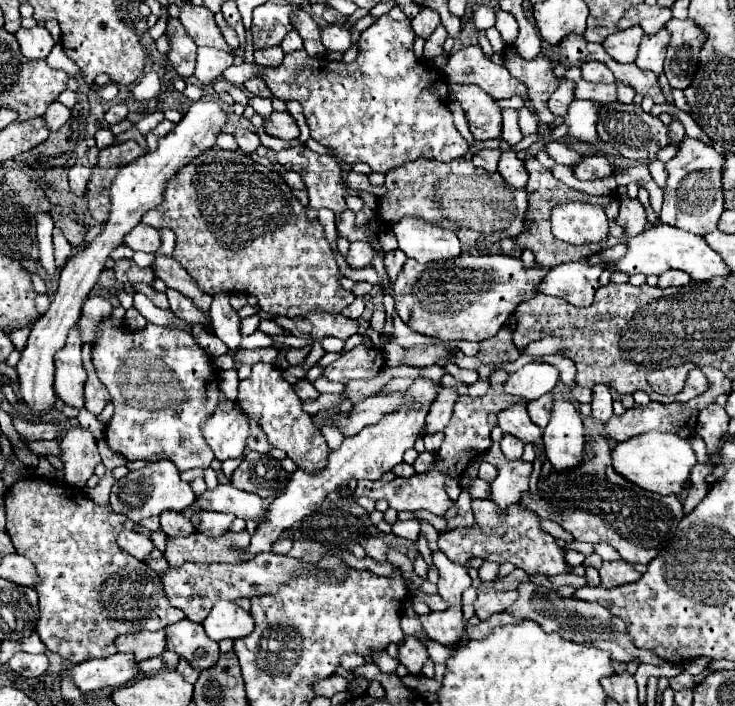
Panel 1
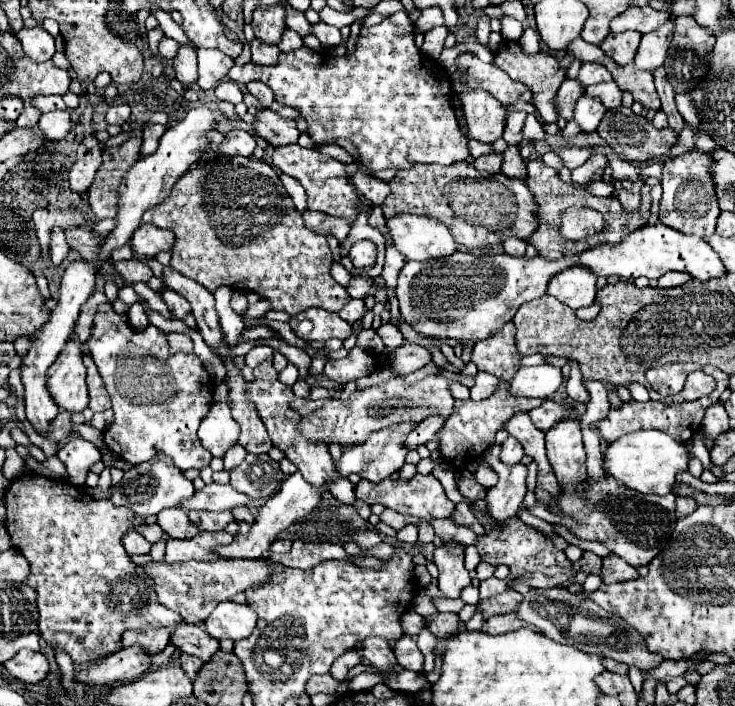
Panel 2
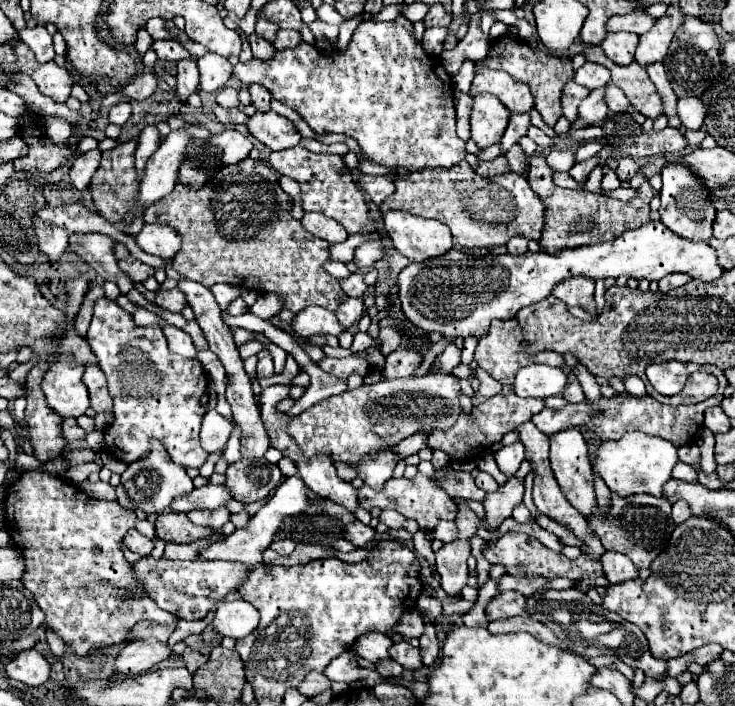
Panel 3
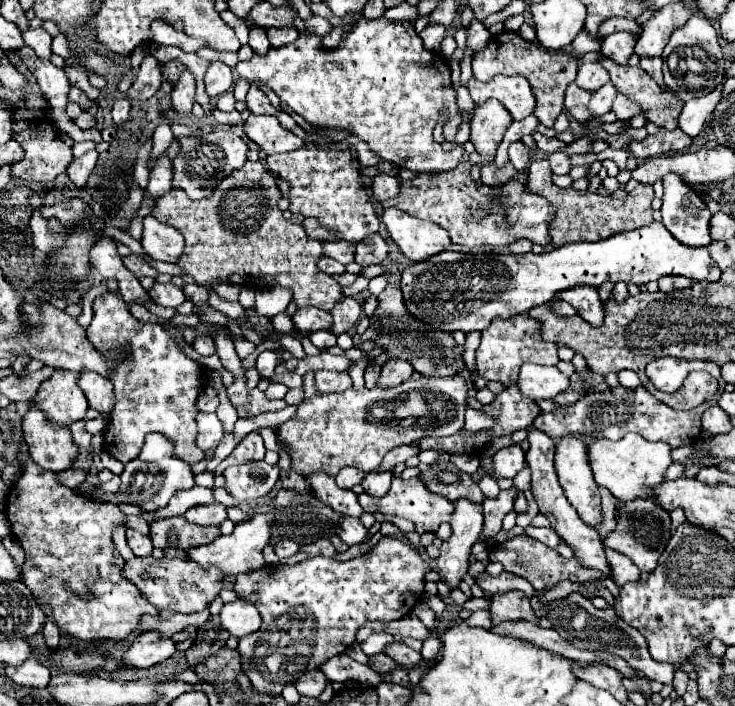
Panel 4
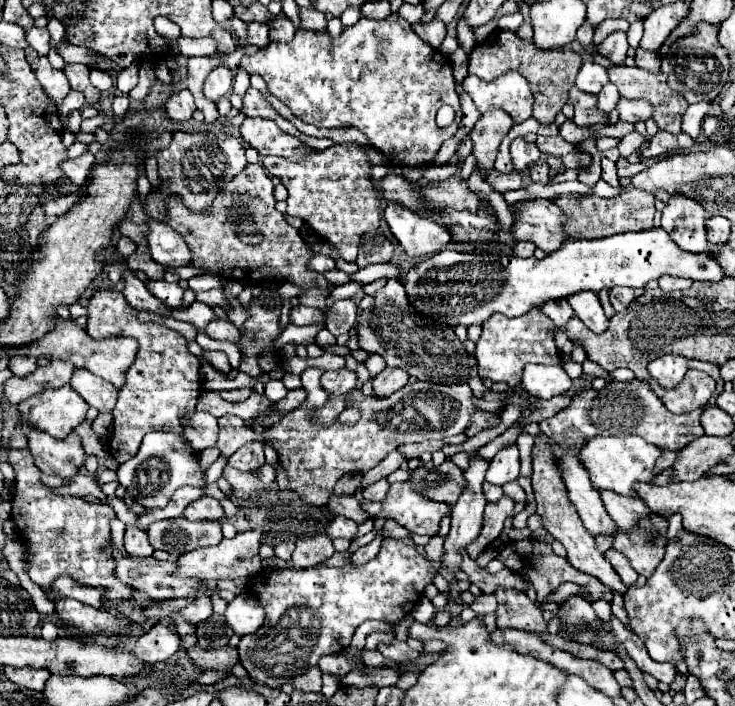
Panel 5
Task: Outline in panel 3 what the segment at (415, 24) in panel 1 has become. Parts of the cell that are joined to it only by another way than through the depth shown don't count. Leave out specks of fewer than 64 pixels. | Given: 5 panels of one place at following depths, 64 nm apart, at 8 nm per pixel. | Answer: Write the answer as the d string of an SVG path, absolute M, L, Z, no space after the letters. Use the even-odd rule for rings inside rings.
M434 4L430 6L426 18L424 18L424 28L432 28L432 26L448 26L450 24L450 16L446 14L442 4Z

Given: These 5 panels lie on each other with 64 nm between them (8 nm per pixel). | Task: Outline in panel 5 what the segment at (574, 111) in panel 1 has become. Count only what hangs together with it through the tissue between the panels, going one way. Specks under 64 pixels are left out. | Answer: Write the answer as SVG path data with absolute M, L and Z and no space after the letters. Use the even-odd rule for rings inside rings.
M608 82L608 84L606 84L606 86L600 90L600 94L598 94L598 102L596 102L596 108L608 114L610 110L614 110L614 106L616 106L618 98L620 98L620 94L616 92L616 86L614 86L612 82Z

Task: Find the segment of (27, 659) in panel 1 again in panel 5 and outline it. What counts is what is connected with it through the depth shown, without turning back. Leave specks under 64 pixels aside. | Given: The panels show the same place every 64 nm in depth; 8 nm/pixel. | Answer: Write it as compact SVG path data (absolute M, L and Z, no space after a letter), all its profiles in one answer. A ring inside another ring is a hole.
M6 666L4 674L8 676L8 680L12 680L18 686L30 688L30 690L42 690L46 680L50 678L50 672L46 668L12 668Z

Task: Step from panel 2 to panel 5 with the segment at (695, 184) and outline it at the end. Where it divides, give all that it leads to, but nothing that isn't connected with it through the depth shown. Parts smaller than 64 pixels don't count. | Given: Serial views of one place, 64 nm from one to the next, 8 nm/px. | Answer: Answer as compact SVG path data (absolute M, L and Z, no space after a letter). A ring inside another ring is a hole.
M670 194L668 204L662 210L662 228L670 238L688 252L710 252L710 244L704 232L704 208L696 200Z

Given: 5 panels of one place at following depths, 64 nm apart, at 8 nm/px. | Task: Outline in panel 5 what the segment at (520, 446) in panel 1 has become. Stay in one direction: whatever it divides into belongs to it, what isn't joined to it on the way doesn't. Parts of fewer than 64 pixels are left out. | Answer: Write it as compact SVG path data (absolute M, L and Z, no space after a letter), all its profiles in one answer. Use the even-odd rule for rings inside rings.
M508 446L508 448L502 448L490 462L490 468L486 472L486 480L496 484L496 486L502 486L510 480L516 480L520 474L520 454L518 454L518 448L516 446Z

